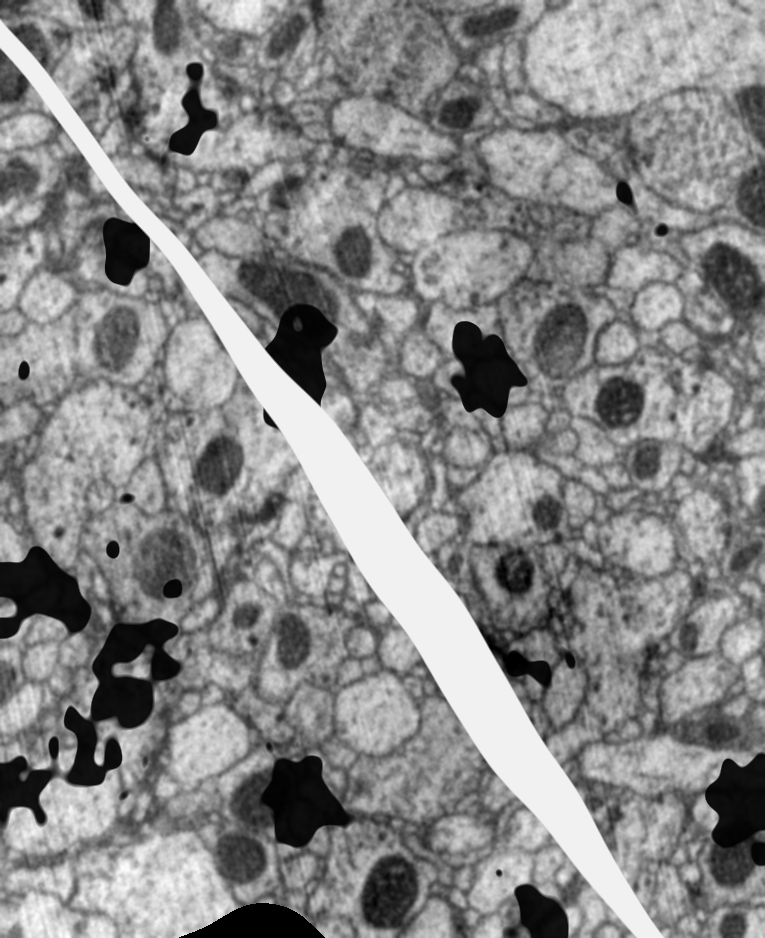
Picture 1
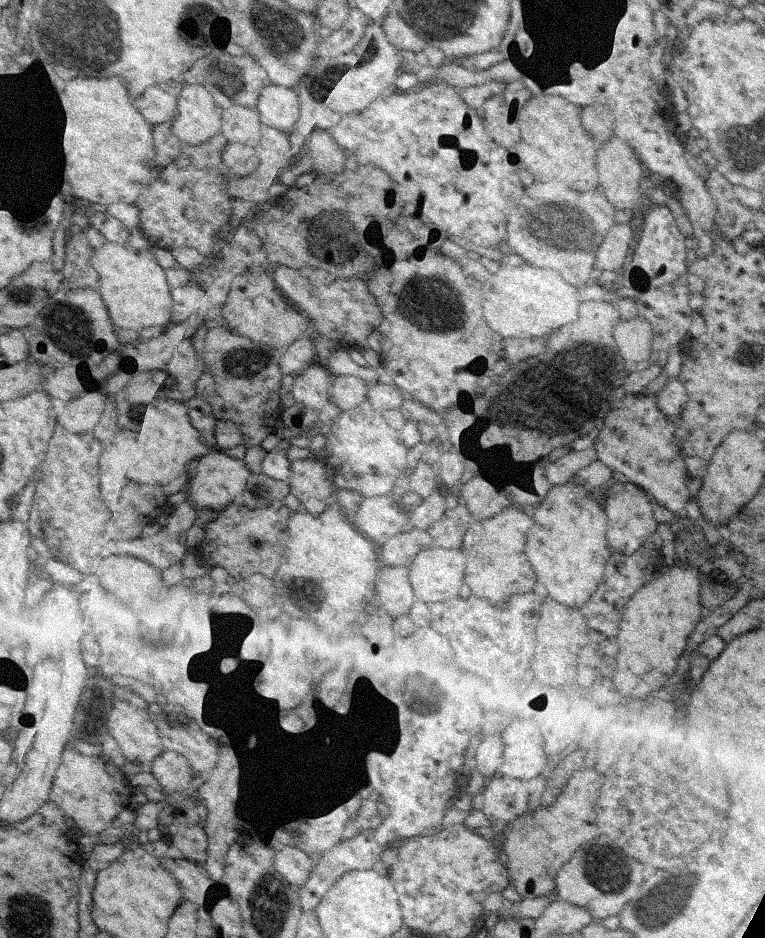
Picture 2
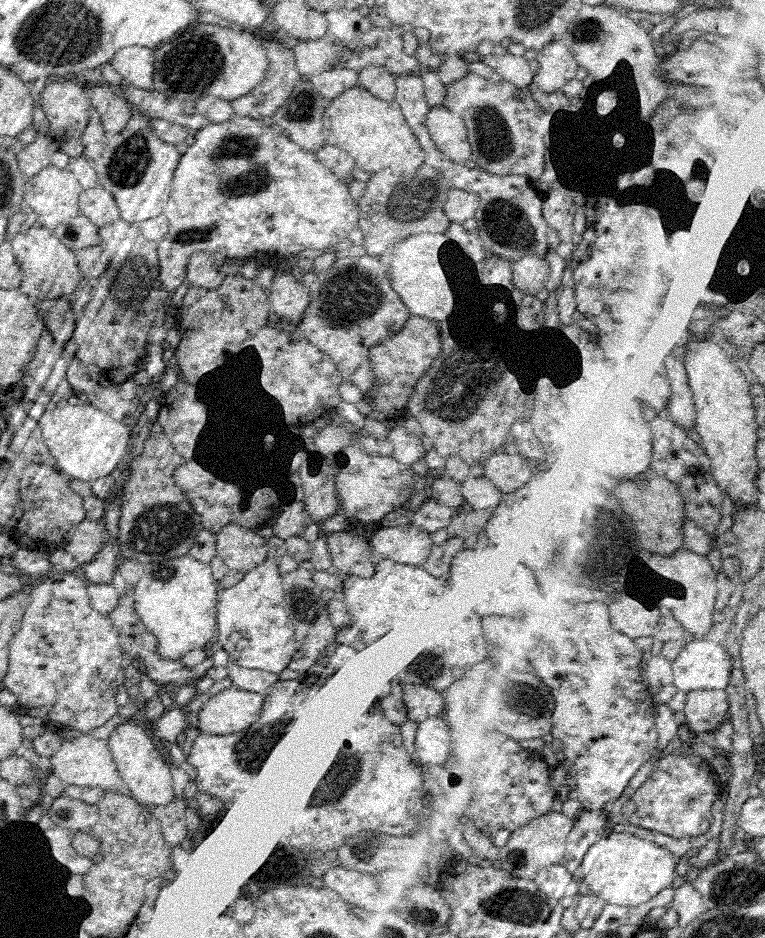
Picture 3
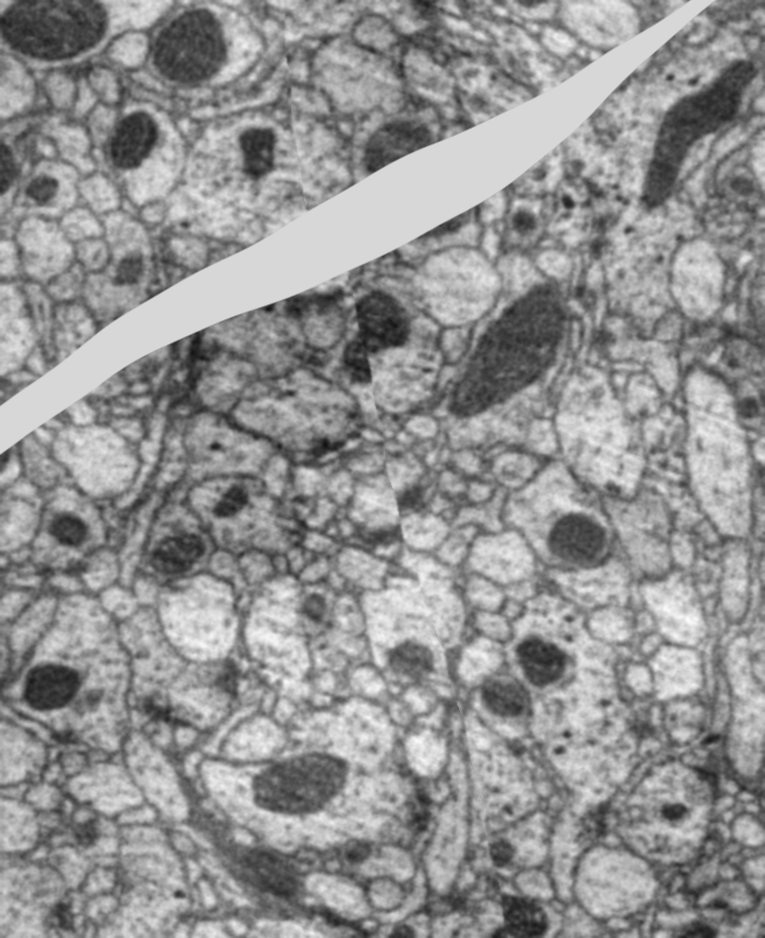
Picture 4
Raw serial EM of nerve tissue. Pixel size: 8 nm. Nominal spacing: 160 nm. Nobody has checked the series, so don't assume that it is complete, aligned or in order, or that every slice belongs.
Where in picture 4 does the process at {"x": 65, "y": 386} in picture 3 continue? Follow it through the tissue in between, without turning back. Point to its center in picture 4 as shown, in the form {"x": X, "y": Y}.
{"x": 41, "y": 305}

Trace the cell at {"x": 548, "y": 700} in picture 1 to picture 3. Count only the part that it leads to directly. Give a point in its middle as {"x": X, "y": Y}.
{"x": 229, "y": 710}

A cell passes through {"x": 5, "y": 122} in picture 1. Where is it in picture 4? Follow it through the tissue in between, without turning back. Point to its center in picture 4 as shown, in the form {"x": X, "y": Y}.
{"x": 600, "y": 18}

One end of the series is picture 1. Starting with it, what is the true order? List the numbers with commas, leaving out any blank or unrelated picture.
1, 2, 4, 3

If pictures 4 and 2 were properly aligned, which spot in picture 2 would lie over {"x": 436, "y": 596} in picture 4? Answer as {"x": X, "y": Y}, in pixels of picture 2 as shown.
{"x": 356, "y": 592}

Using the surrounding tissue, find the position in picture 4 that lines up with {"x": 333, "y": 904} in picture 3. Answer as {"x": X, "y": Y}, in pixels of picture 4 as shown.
{"x": 332, "y": 915}

